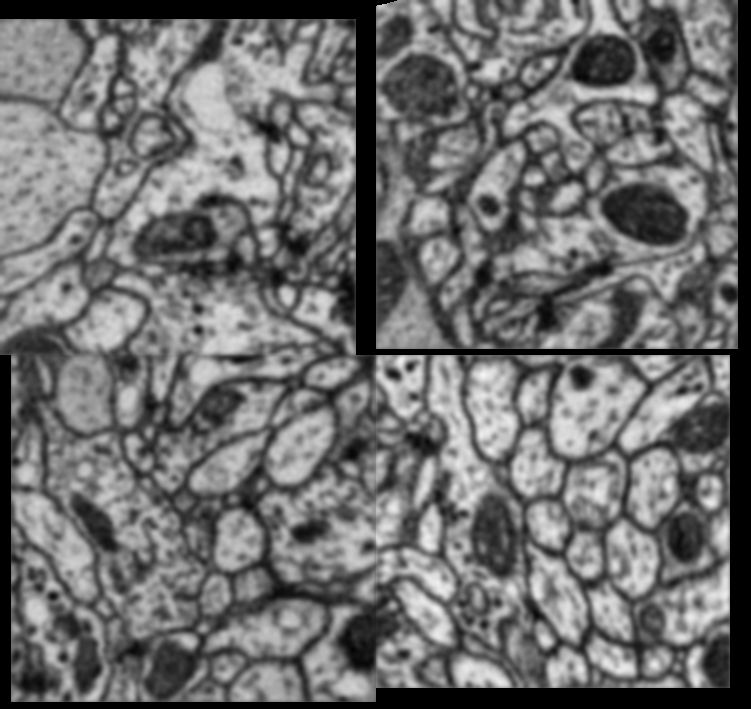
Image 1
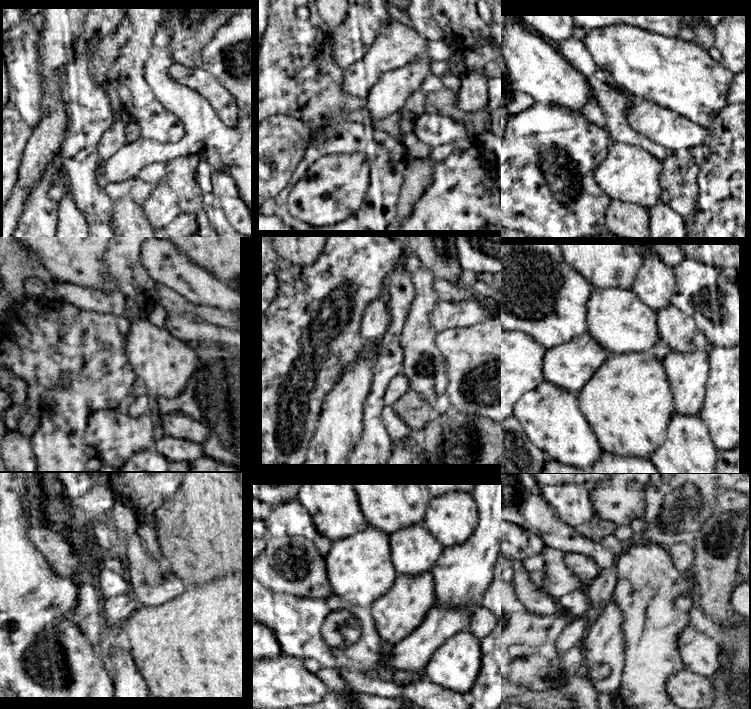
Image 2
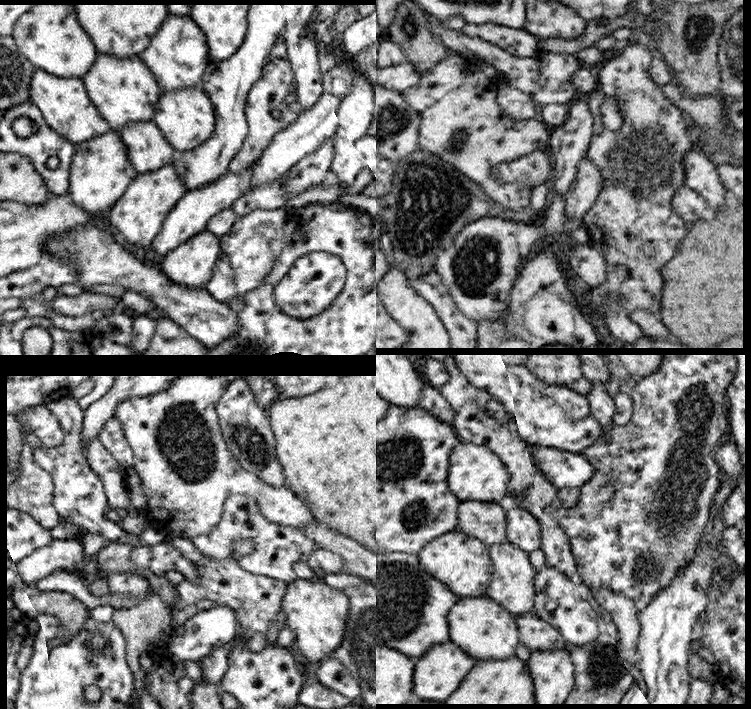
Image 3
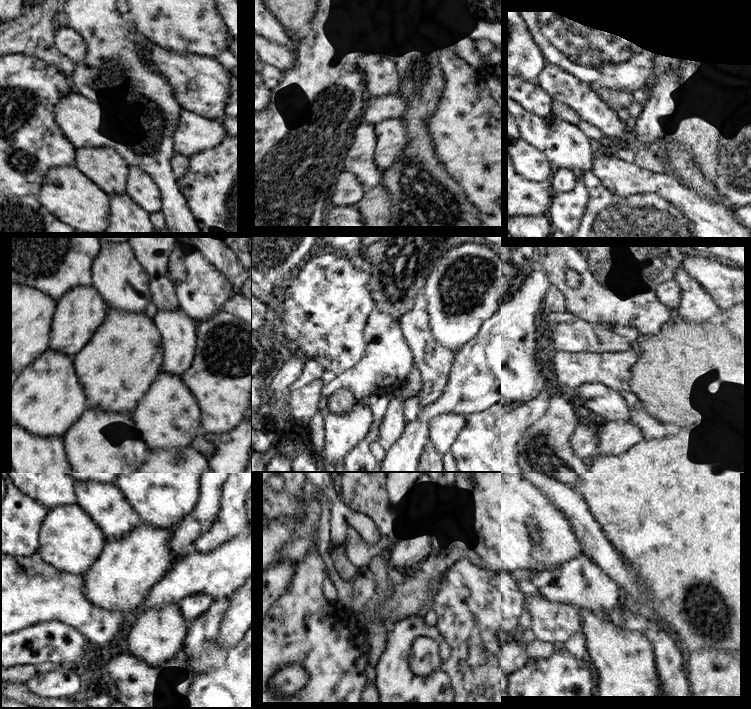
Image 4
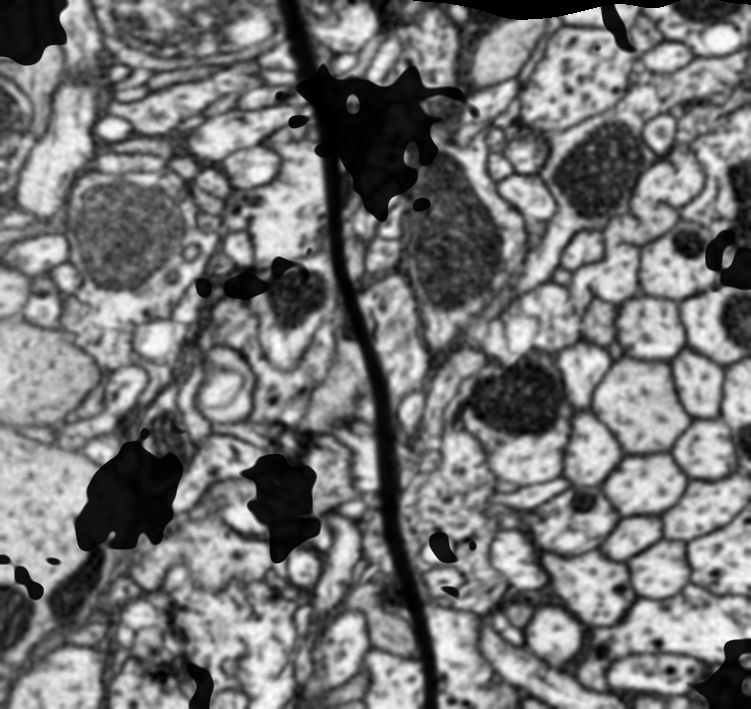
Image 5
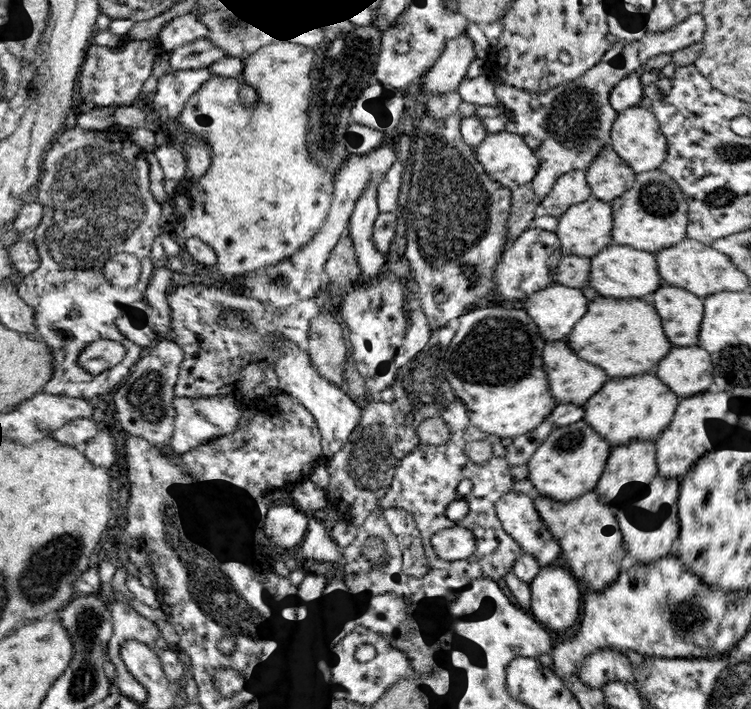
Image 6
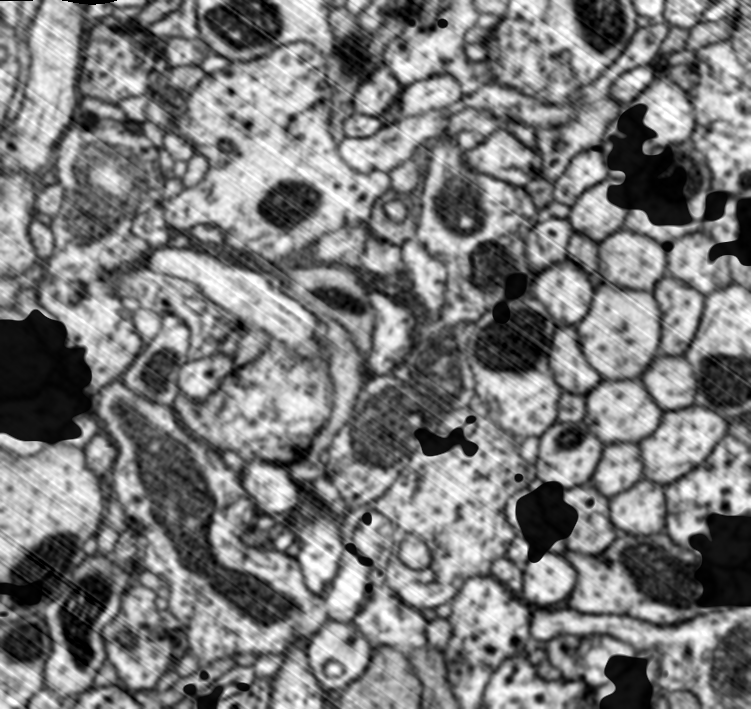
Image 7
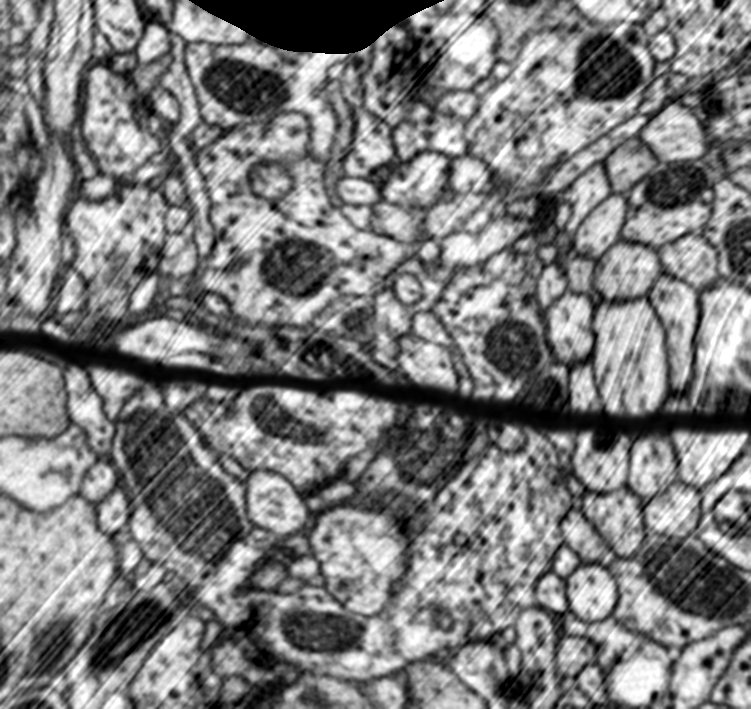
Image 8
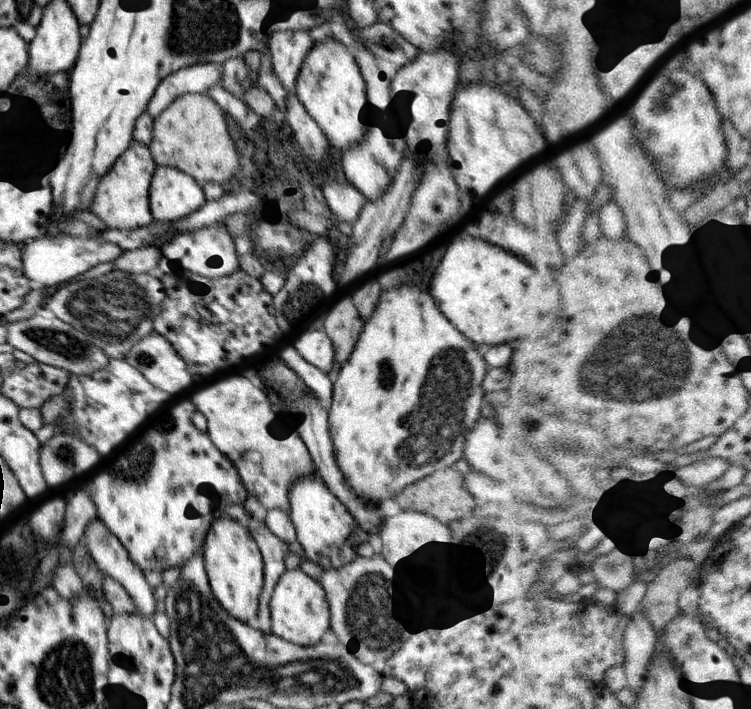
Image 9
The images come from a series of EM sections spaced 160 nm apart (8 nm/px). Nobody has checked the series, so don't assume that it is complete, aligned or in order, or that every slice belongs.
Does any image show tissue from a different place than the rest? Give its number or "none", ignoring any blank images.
9

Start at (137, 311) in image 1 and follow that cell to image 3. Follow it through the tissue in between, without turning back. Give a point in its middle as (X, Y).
(314, 615)

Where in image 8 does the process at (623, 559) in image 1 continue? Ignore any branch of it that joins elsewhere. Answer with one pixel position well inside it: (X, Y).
(676, 513)

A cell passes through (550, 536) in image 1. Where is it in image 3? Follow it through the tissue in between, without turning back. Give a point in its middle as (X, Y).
(184, 116)

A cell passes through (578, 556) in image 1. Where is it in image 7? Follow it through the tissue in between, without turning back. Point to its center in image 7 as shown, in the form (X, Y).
(622, 466)

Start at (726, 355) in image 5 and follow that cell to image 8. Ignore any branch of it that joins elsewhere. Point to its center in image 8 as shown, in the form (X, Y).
(691, 257)

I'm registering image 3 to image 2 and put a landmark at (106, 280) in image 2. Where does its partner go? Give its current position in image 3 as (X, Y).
(248, 527)

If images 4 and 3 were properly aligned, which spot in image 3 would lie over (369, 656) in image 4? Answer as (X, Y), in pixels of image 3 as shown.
(25, 622)

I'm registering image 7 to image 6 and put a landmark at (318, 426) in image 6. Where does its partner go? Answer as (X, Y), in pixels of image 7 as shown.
(322, 401)

